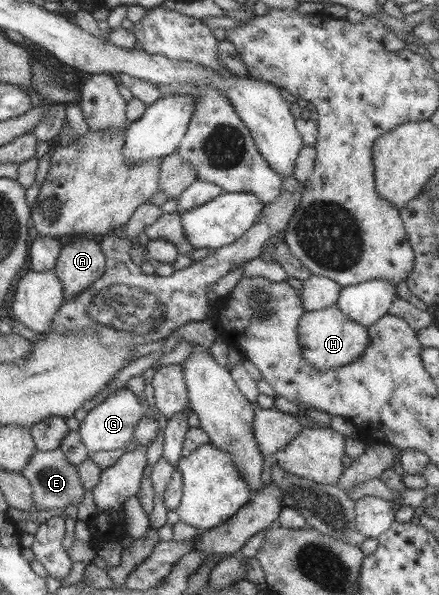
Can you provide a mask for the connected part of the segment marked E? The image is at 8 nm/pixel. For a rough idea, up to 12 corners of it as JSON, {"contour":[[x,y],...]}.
{"contour":[[61,448],[36,451],[21,472],[43,510],[82,502],[76,465]]}

